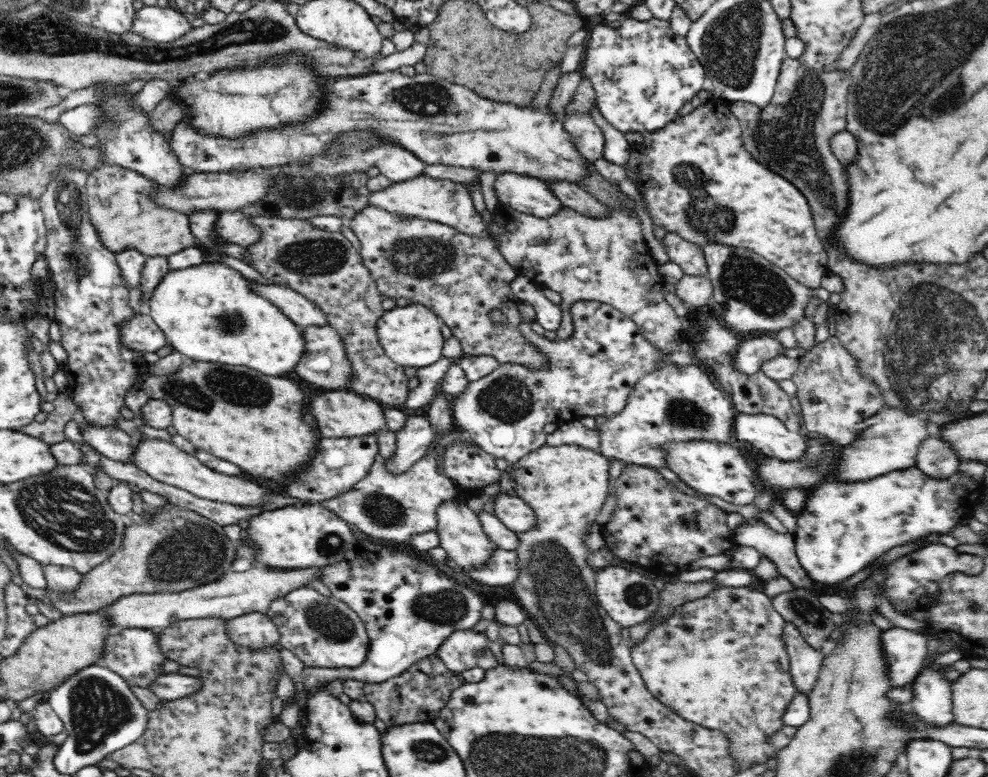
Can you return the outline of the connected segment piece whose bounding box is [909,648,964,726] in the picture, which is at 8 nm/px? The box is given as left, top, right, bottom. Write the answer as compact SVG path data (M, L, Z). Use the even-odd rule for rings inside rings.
M959 649L940 654L932 658L931 664L924 664L922 671L911 684L912 699L910 708L930 726L944 726L954 722L952 680L944 676L937 667L951 667L962 659Z

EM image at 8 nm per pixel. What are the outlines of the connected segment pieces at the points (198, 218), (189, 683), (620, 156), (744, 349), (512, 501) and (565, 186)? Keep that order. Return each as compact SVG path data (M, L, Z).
M196 212L190 213L188 216L190 231L197 238L199 245L203 245L211 251L226 252L228 256L234 256L234 258L248 258L246 248L243 245L218 240L214 226L216 218L218 218L216 212Z
M176 672L166 673L155 679L148 689L154 691L154 694L163 701L176 701L176 698L192 694L198 688L200 688L198 677L184 676Z
M592 108L590 113L597 122L597 125L602 129L605 138L602 158L608 162L612 162L612 164L626 164L630 158L630 144L626 141L624 133L616 130L616 127L612 126L612 123L608 123L596 108Z
M760 334L745 339L744 344L733 354L732 363L740 373L752 375L766 360L780 355L780 352L782 346L774 336Z
M500 493L494 496L494 516L514 533L531 531L536 525L535 512L524 499L512 493Z
M544 181L551 189L555 196L558 197L563 206L567 206L572 210L591 216L592 218L600 218L606 216L606 205L601 204L598 199L586 192L576 183L567 182L548 182Z

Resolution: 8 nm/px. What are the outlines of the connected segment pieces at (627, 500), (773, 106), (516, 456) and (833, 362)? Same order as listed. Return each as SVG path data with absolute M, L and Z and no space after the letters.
M637 464L625 466L619 478L612 483L617 506L612 519L602 526L601 534L605 547L631 567L657 577L678 575L699 559L725 554L734 548L735 532L729 530L726 524L728 513L706 499L683 494L653 469Z
M786 57L775 86L775 93L766 108L748 106L744 102L736 102L730 105L733 116L740 120L744 146L748 152L765 168L776 175L784 176L786 180L792 180L800 192L810 202L814 224L816 228L824 232L832 232L832 228L840 222L848 208L848 183L844 165L831 151L831 139L836 132L846 128L847 102L849 88L852 82L852 70L815 73L803 65L798 59Z
M583 300L572 304L570 312L575 328L568 339L548 339L539 335L532 331L526 320L518 324L520 332L546 359L543 367L523 366L515 362L501 364L494 372L488 373L488 376L469 382L464 392L450 396L453 422L482 451L496 458L504 458L510 465L517 465L523 456L546 442L546 424L559 425L578 421L582 416L601 416L606 420L625 407L629 393L641 377L657 368L664 368L664 364L670 364L670 360L666 360L668 354L664 354L664 351L656 352L656 348L652 348L652 344L644 340L637 324L609 304Z
M836 335L829 336L802 355L792 380L801 404L801 416L809 432L827 437L837 445L848 446L856 440L856 424L878 414L884 406L881 390L862 378L857 359L846 350Z

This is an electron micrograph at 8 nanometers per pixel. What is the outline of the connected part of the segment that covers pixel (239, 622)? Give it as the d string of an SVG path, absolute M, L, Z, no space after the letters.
M250 612L229 619L226 631L232 642L250 649L276 645L281 637L274 620L268 613L260 612Z

